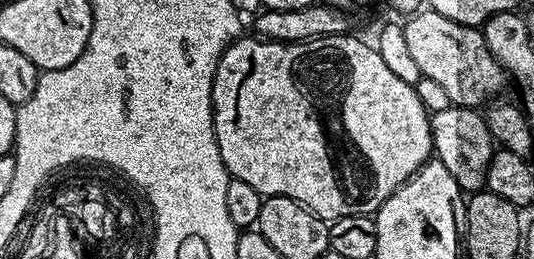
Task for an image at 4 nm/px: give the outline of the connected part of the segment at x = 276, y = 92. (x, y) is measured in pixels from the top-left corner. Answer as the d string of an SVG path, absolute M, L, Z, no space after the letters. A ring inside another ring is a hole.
M340 33L334 37L316 37L310 41L266 41L256 35L242 35L223 51L213 80L213 130L219 143L219 155L230 178L255 187L262 198L286 197L297 201L326 223L338 221L347 215L376 214L378 207L434 156L433 136L429 126L431 115L423 103L419 103L416 88L398 79L389 70L387 63L383 63L370 42L368 45L353 36Z

